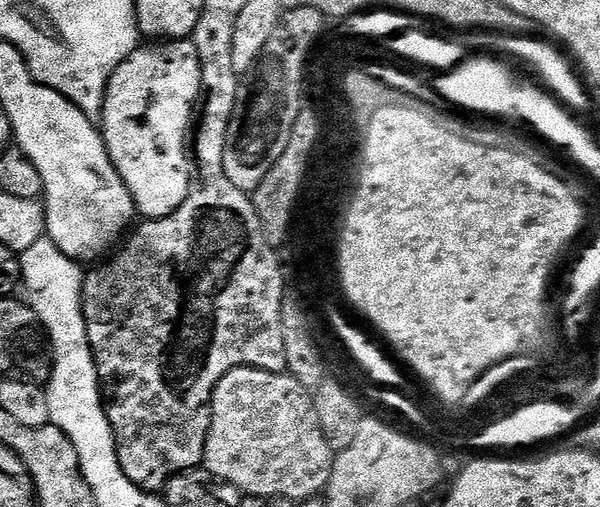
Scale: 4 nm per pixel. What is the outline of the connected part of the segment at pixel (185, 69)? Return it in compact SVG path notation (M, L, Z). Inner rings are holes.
M188 40L160 42L157 45L157 48L145 47L137 51L120 68L119 79L109 85L108 99L104 101L102 113L102 133L113 164L133 196L137 213L149 221L164 222L181 211L194 192L194 160L190 155L190 137L194 132L194 117L204 92L204 62L200 59L195 43Z

